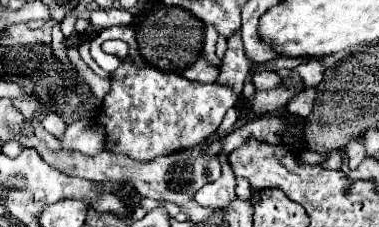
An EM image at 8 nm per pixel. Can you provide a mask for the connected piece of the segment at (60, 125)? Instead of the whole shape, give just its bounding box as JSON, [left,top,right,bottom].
[43,115,67,137]

